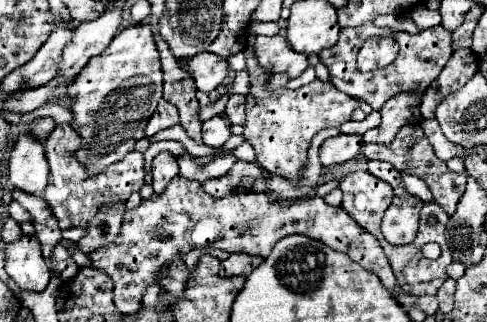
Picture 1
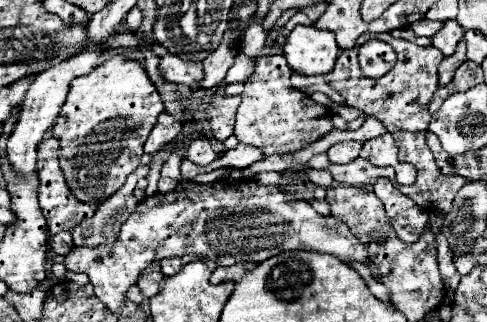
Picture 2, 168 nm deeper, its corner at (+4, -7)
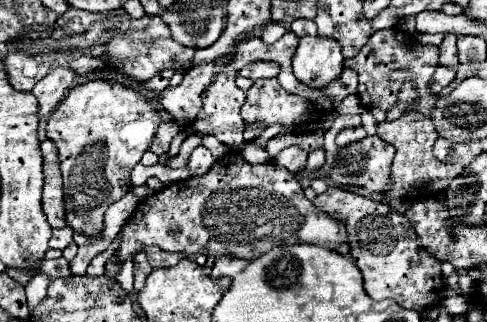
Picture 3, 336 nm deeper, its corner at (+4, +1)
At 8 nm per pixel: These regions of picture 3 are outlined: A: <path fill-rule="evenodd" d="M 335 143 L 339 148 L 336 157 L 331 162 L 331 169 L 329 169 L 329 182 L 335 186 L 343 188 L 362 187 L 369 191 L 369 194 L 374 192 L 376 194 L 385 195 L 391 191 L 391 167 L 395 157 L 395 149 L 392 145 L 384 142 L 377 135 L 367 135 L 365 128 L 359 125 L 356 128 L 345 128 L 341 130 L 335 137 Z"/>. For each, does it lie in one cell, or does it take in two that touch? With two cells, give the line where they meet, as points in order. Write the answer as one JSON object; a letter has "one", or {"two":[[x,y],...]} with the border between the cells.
{"A":{"two":[[367,135],[353,141],[339,148]]}}

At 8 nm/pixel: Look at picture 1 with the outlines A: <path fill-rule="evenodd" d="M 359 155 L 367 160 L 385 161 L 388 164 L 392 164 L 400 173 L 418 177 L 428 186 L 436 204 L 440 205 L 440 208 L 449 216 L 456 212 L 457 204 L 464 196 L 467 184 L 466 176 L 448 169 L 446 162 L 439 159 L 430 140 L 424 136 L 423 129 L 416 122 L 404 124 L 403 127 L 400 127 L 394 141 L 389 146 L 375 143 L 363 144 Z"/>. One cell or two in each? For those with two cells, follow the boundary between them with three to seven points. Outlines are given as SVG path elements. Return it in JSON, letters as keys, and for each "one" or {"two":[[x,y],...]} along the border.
{"A":"one"}

